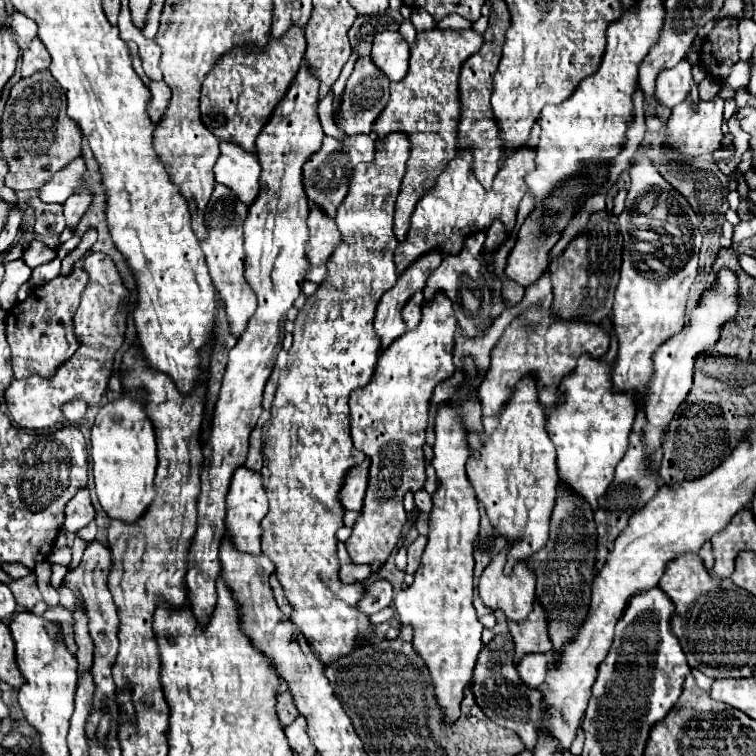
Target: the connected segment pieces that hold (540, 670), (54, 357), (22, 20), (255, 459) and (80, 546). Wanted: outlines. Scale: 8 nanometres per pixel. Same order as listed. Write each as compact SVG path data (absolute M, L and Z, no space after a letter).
M528 653L528 655L524 655L522 661L518 663L518 671L520 671L520 677L522 677L524 685L538 687L546 679L548 655L546 653Z
M74 265L68 275L58 275L56 279L32 287L26 301L14 305L8 311L6 319L6 337L12 349L12 369L16 379L24 379L30 375L54 375L54 371L70 359L76 351L76 339L74 339L74 327L72 317L78 309L78 299L82 293L82 287L86 285L86 273Z
M14 13L12 17L10 17L10 27L14 29L14 33L16 33L16 43L18 43L18 47L24 51L30 43L32 43L32 39L36 37L36 23L34 21L30 21L26 15L22 15L22 13Z
M264 411L262 417L260 417L260 421L258 421L258 425L256 425L256 429L250 435L250 451L248 451L248 459L246 459L246 465L250 469L260 469L262 467L262 439L260 439L260 429L262 429L262 425L264 425L264 421L268 417L270 417L270 413Z
M76 533L76 539L74 539L74 545L72 545L74 555L72 555L72 563L70 563L70 567L78 567L78 563L80 563L80 559L82 559L84 549L86 549L86 541L84 541L84 539L80 539L80 535Z

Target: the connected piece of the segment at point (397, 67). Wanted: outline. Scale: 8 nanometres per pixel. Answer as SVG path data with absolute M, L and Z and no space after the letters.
M382 31L374 35L370 59L390 79L400 81L408 71L408 43L396 31Z

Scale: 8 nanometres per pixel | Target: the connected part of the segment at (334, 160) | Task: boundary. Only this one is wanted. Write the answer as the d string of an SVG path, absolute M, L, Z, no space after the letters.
M360 133L360 135L346 135L344 139L324 137L322 149L318 153L314 153L306 161L306 167L304 167L304 187L306 187L308 199L318 203L326 211L326 215L334 217L338 205L346 197L354 163L374 161L374 145L376 145L376 141L374 141L374 137L370 133L368 135L364 135L364 133Z

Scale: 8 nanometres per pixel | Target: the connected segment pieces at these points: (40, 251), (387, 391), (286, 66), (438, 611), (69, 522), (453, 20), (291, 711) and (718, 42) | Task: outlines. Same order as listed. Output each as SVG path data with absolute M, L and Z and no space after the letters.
M34 239L28 243L28 247L22 251L22 259L26 261L28 267L38 267L42 263L48 263L56 257L56 251L54 247L46 247L42 239Z
M440 291L438 295L434 295L432 301L426 301L422 305L422 319L418 327L394 339L390 347L386 347L380 353L380 359L376 363L376 369L370 381L364 387L352 391L350 395L350 425L352 425L354 447L362 451L364 455L368 455L372 461L364 507L352 527L352 535L346 541L346 549L354 563L372 563L372 561L384 563L390 557L390 551L396 547L402 535L402 525L408 519L402 505L402 497L406 491L414 493L424 487L426 473L424 473L422 445L426 441L424 431L428 425L428 403L430 403L434 387L440 381L446 381L448 377L452 377L456 371L456 365L452 361L454 327L456 327L456 317L452 311L452 301Z
M290 25L290 29L282 37L268 35L266 47L242 45L224 53L222 59L214 63L214 67L202 83L200 113L206 129L214 133L218 139L234 141L246 151L256 153L254 141L264 123L270 119L278 99L282 99L286 87L290 87L290 79L294 79L304 59L304 51L304 29L298 25Z
M462 357L462 375L464 379L452 387L454 395L466 391L466 395L458 395L456 399L448 399L438 407L436 413L436 443L432 447L434 459L432 467L436 469L438 487L432 495L432 511L428 517L428 543L422 553L422 561L418 571L414 573L414 583L400 591L394 597L394 607L398 611L398 619L404 625L414 627L414 649L426 661L438 703L444 709L446 721L452 723L460 717L460 701L464 697L464 687L472 679L472 671L482 649L482 625L476 617L472 605L474 591L474 541L480 531L480 511L478 501L474 499L474 491L466 479L466 461L476 457L478 453L470 447L468 437L482 431L482 403L478 397L478 387L472 381L478 377L478 367L474 357Z
M80 489L74 499L70 499L70 503L66 505L66 521L64 521L64 529L68 533L76 533L78 529L86 527L90 521L96 519L96 509L92 505L90 493L88 489Z
M446 15L440 23L436 23L436 29L440 29L440 31L446 31L446 29L464 31L464 29L470 29L470 27L472 27L472 23L466 21L464 17L460 17L460 15Z
M284 691L278 695L278 703L276 703L276 711L278 711L278 717L282 721L282 725L288 725L292 723L300 713L294 705L294 699L292 699L292 693L290 691Z
M722 19L716 23L716 27L706 37L700 59L702 59L702 63L708 65L710 75L724 77L724 75L728 75L728 67L738 61L738 29L736 27L738 27L738 19Z

